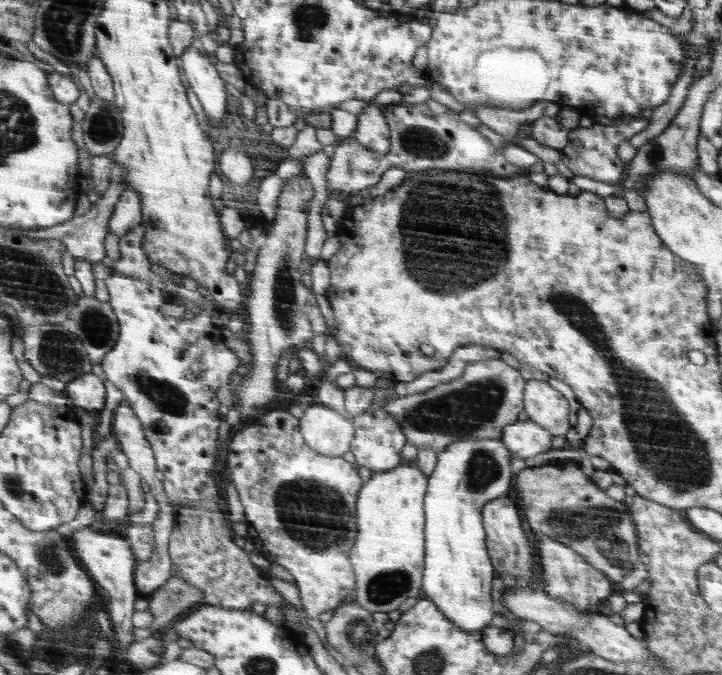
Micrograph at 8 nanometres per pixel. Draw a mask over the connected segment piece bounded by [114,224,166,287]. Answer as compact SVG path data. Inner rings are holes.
M143 224L121 238L121 257L114 263L116 274L132 275L154 283L154 286L166 287L162 278L152 270L152 259L144 249L144 240L146 240L146 226Z

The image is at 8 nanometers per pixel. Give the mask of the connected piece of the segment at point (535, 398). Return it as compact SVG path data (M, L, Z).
M530 380L525 391L526 418L540 424L554 437L565 436L568 424L568 402L548 382Z

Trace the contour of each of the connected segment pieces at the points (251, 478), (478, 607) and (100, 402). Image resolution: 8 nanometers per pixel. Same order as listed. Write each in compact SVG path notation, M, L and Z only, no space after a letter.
M271 410L262 418L256 420L254 424L238 431L230 440L230 452L227 461L229 462L229 471L231 472L231 481L234 482L236 490L240 495L240 502L244 507L247 524L247 539L259 550L267 561L284 566L292 576L294 576L295 585L299 589L300 602L308 616L318 617L320 613L326 610L334 610L342 602L349 600L357 588L357 574L353 570L351 554L354 544L357 542L359 527L357 524L357 498L360 496L362 480L358 478L356 464L350 464L341 456L328 457L316 453L310 446L305 444L302 434L300 434L300 418L292 416L289 410Z
M464 439L457 441L453 445L449 445L442 453L437 455L437 463L433 474L429 476L428 492L425 499L426 510L426 568L425 568L425 580L424 588L426 594L425 598L430 598L432 602L448 616L450 622L454 626L460 626L462 630L470 630L470 632L476 632L476 630L482 630L484 626L492 624L490 620L494 618L494 605L496 600L492 600L492 580L494 580L494 568L490 564L490 558L488 558L488 550L486 548L485 530L482 522L482 508L492 500L502 496L504 492L510 490L510 482L512 482L512 472L510 472L510 450L500 440L483 439L483 440L471 440Z
M86 374L66 385L73 406L100 413L107 406L107 382L96 374Z

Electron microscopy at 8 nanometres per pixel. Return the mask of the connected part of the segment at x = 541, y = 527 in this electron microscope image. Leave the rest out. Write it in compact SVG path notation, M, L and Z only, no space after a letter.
M571 459L547 463L540 467L526 467L515 475L520 492L520 504L532 536L548 536L565 543L582 554L586 562L598 570L606 571L614 581L622 580L638 560L637 525L628 518L628 508L610 498L602 488L592 484L590 478Z

